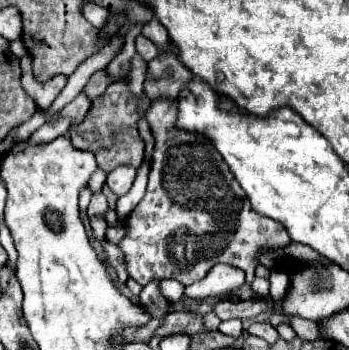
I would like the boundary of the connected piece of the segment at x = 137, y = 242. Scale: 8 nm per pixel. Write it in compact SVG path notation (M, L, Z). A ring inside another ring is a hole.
M169 98L153 100L147 110L147 122L151 124L155 136L149 186L145 198L129 214L127 236L119 242L119 248L125 254L129 276L137 280L141 286L149 284L155 278L157 280L171 278L181 282L183 286L189 286L197 280L203 280L205 274L211 270L211 266L215 266L217 262L225 262L235 268L241 268L247 274L247 282L251 282L255 278L253 270L257 266L257 252L263 246L271 248L289 246L291 238L287 230L283 230L279 222L271 222L271 218L255 214L247 194L243 192L235 176L231 176L227 162L221 158L221 154L215 150L215 146L207 136L179 130L175 100Z

